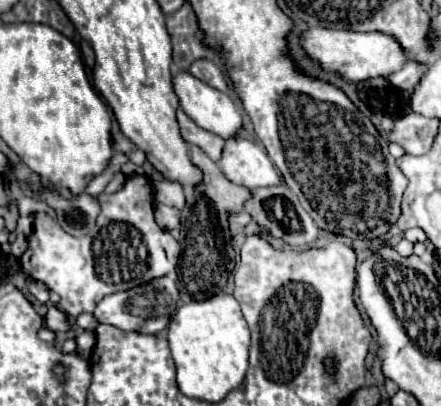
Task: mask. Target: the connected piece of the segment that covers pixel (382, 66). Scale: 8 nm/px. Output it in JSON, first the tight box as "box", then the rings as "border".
{"box":[302,28,408,82],"border":[[[308,28],[302,34],[302,46],[306,54],[318,60],[326,70],[336,70],[344,80],[360,82],[378,76],[390,76],[398,72],[408,56],[398,40],[384,32],[352,32],[352,30],[332,30],[332,28]]]}

